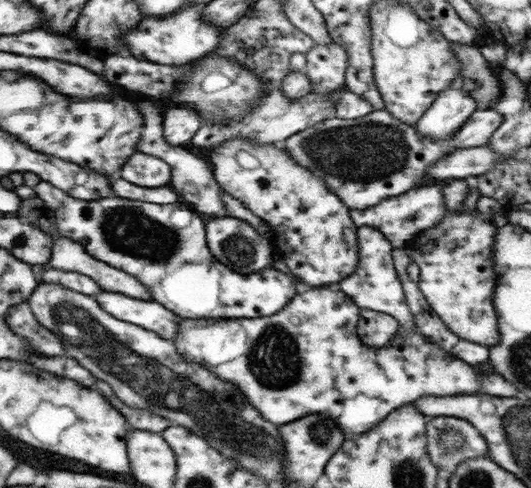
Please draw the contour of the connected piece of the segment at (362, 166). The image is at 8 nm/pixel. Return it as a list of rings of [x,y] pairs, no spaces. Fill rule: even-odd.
[[[383,109],[361,118],[323,120],[312,128],[305,128],[301,133],[271,145],[285,149],[301,167],[323,179],[345,205],[353,210],[365,210],[390,196],[399,196],[416,188],[433,162],[455,150],[487,144],[499,125],[501,116],[497,112],[477,109],[463,128],[449,139],[433,139],[419,133],[415,124],[404,123]]]

